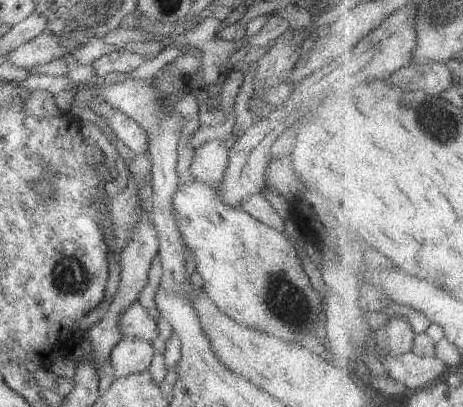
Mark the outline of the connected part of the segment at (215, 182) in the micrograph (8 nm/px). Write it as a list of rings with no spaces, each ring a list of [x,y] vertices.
[[[214,139],[203,142],[193,150],[189,173],[200,184],[210,186],[214,192],[220,190],[222,176],[228,164],[228,147],[224,142]]]

